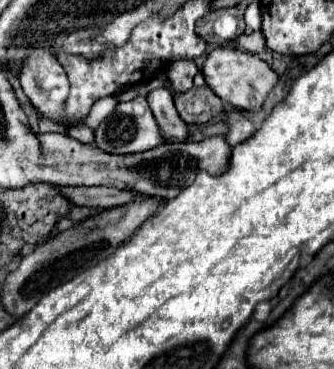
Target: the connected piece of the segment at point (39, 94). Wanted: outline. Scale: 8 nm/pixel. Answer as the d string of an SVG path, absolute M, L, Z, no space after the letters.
M29 49L29 55L23 63L23 69L19 73L19 81L21 81L21 87L27 95L27 99L31 101L31 105L47 119L55 121L55 123L63 123L63 107L65 107L65 101L67 101L67 95L69 95L69 79L65 75L65 69L59 65L57 57L53 51L47 51L47 49Z

